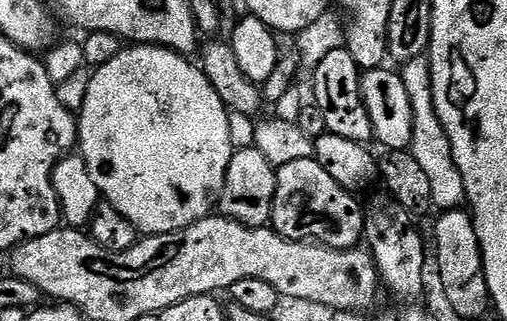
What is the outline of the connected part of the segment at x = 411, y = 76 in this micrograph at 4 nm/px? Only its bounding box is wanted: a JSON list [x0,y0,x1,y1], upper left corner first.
[402,55,466,211]

